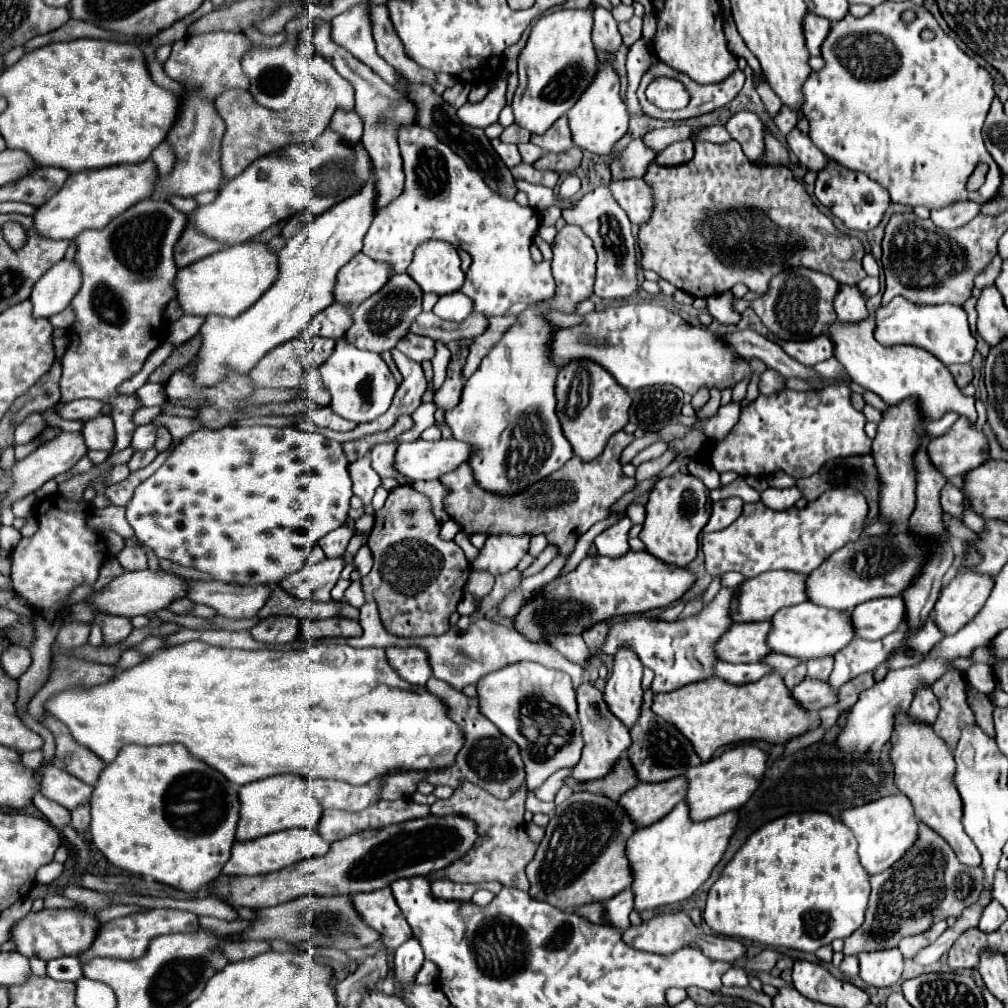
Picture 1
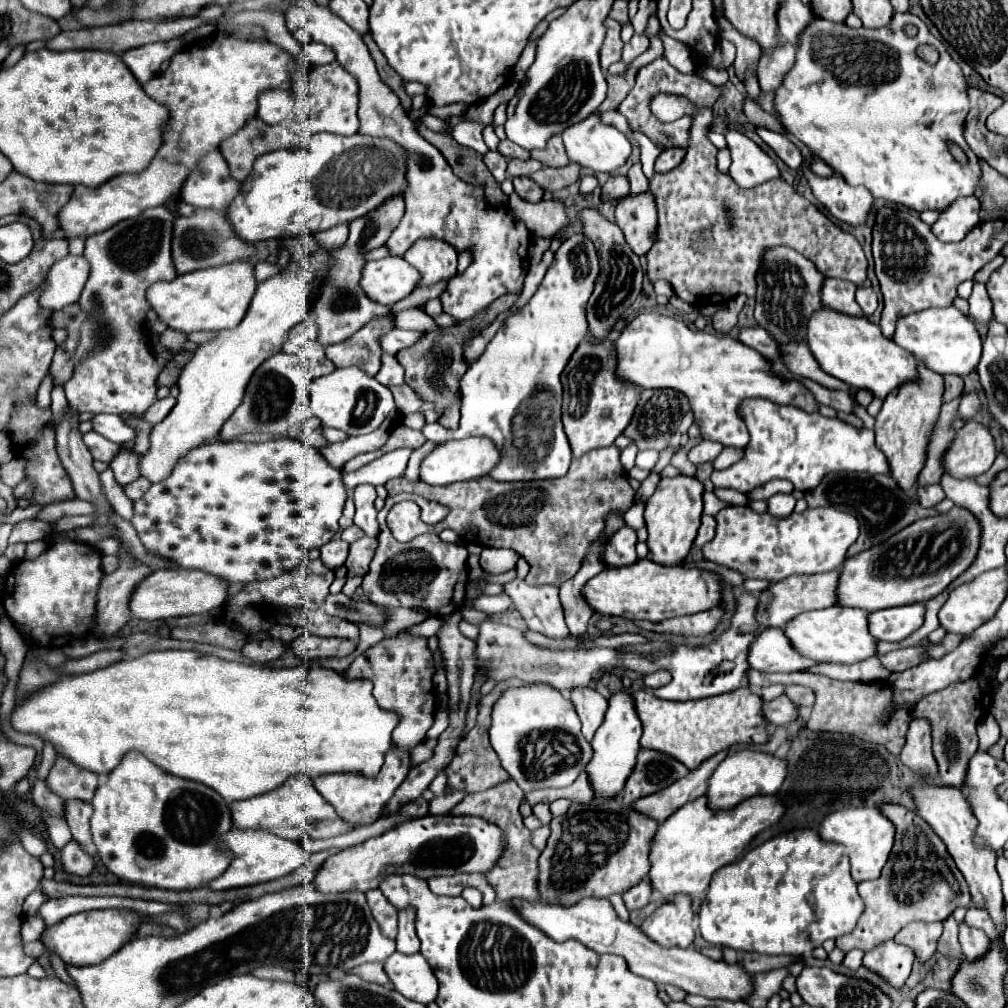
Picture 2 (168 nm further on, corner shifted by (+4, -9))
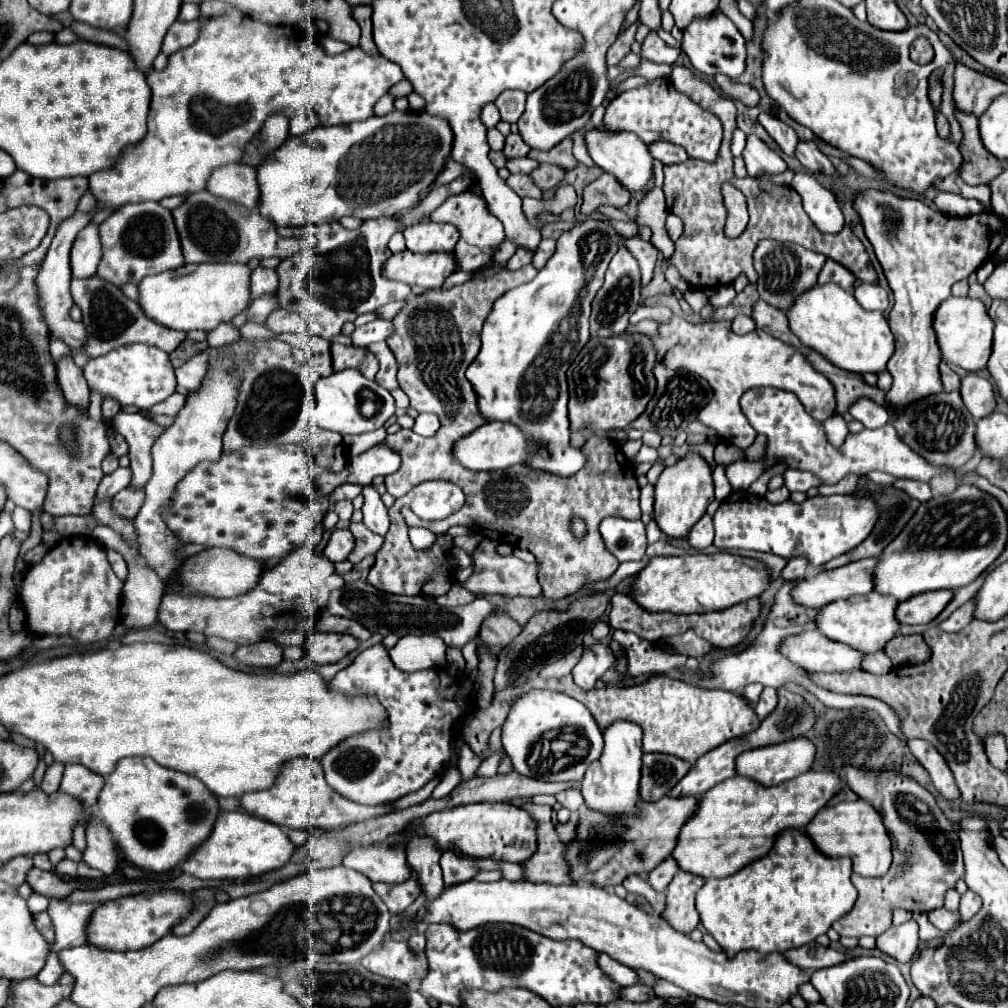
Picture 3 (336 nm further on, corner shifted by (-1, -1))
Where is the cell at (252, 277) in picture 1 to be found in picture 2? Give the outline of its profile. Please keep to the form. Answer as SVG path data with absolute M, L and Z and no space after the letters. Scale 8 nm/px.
M239 260L219 268L181 274L171 282L155 282L147 288L147 302L151 310L157 312L159 320L171 330L185 334L197 330L227 330L235 328L243 320L255 288L257 282L253 276L253 266Z

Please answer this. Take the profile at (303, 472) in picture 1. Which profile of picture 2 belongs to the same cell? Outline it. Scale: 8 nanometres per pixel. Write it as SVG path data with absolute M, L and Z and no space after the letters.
M271 440L271 442L213 442L207 444L203 448L195 448L191 450L183 460L179 460L179 464L175 466L175 470L171 472L171 476L159 484L153 484L147 494L143 496L143 500L139 500L139 504L133 504L133 526L143 542L145 548L155 550L157 554L175 560L181 568L195 568L195 570L203 570L209 574L215 574L227 582L255 582L255 580L267 580L271 576L279 576L291 568L295 568L295 564L301 564L301 560L307 556L307 552L311 548L321 548L323 544L327 544L339 530L337 520L341 518L341 510L343 504L347 500L347 490L343 488L343 484L339 484L339 476L341 472L333 466L327 464L327 460L317 452L311 450L309 446L305 446L299 440Z

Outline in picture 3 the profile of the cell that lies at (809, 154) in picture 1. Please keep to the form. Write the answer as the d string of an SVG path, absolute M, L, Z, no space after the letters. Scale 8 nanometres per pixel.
M760 114L760 116L758 116L758 122L766 128L766 132L774 138L774 142L782 148L782 152L784 152L786 156L794 156L796 144L798 144L798 136L796 136L796 132L794 132L788 124L780 122L780 120L778 120L776 116L772 116L772 114Z

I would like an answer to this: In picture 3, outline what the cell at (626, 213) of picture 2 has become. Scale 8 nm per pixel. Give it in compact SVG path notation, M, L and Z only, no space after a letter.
M634 234L634 236L626 238L626 248L634 254L634 258L636 258L638 264L640 264L642 284L648 284L648 282L652 280L652 270L654 270L654 264L656 264L658 250L656 250L650 242L644 242L644 240L640 238L640 234Z

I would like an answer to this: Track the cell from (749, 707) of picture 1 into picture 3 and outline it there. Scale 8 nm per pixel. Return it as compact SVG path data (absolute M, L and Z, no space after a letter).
M654 674L646 682L628 688L594 688L590 692L584 692L572 682L572 676L552 680L536 678L534 688L552 688L576 698L590 708L600 730L604 730L614 720L636 722L644 730L644 752L672 754L688 760L690 764L696 764L702 754L710 752L722 742L744 736L760 726L752 704L742 694L728 690L704 690L660 674Z

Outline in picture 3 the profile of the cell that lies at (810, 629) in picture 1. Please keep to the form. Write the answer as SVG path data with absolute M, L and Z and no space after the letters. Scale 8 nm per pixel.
M870 592L868 596L852 596L846 600L836 600L818 610L816 626L830 640L840 640L850 648L860 648L860 652L882 652L884 644L892 640L900 628L894 618L898 602L892 596L882 596L878 592Z

